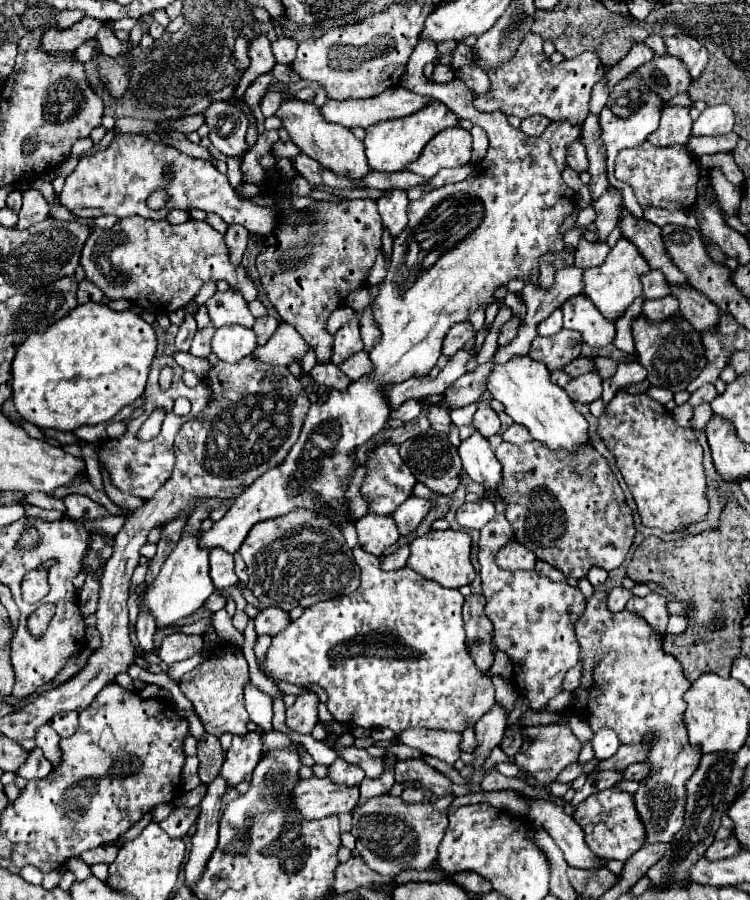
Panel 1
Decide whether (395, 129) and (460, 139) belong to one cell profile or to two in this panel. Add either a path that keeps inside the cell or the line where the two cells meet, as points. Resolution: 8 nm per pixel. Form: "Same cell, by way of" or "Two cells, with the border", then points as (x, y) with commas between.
Two cells, with the border (405, 169), (410, 162), (413, 162), (421, 155), (422, 150), (425, 149), (426, 144), (432, 138), (437, 137), (442, 130), (459, 125)

